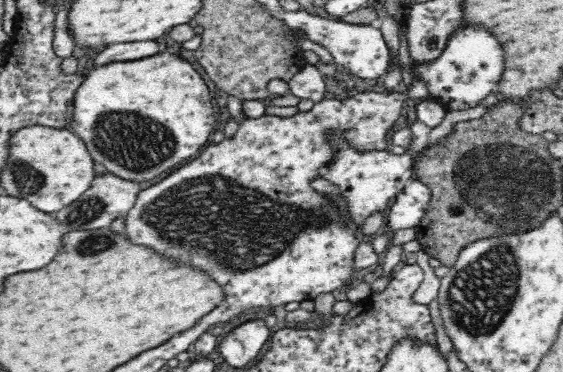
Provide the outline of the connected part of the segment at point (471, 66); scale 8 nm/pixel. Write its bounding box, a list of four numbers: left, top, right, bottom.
[409,20,508,114]

